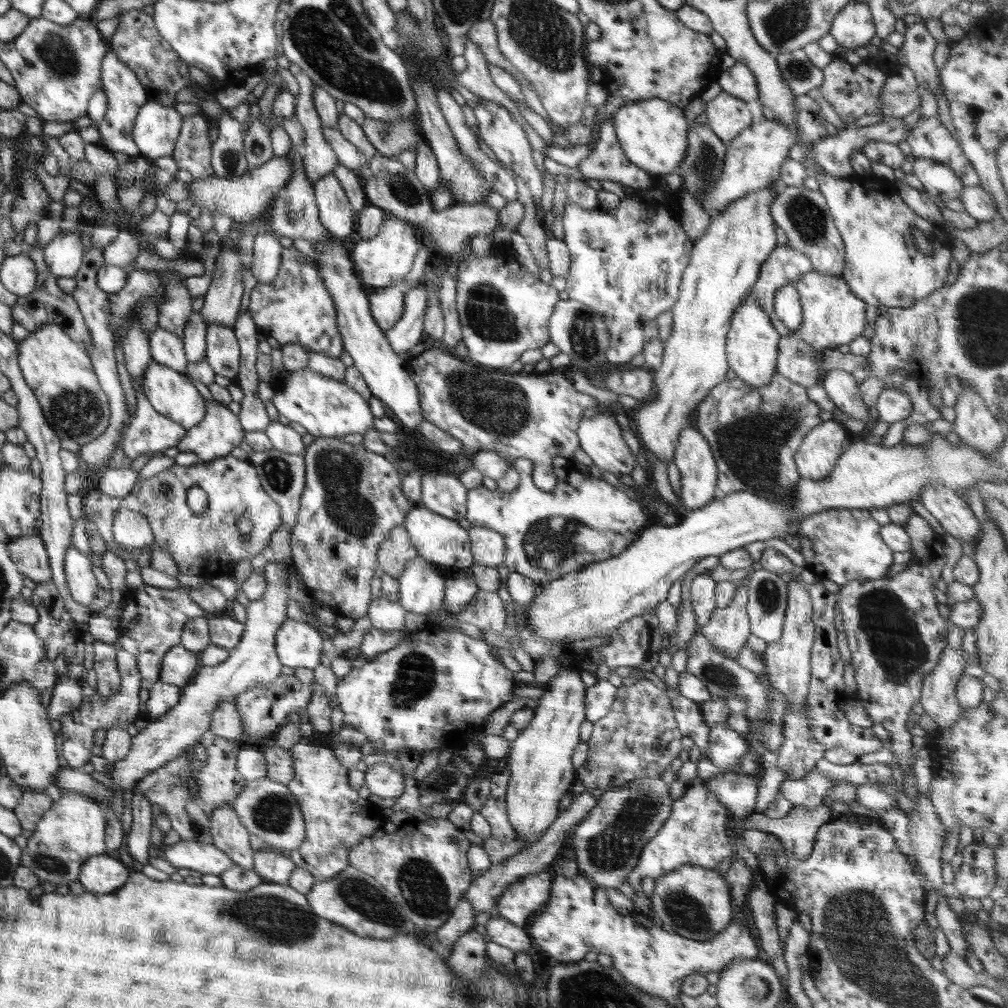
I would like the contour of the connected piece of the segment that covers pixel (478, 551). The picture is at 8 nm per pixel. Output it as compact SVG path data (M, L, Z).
M471 526L467 530L470 539L473 564L482 564L488 568L497 568L503 563L503 536L486 527Z

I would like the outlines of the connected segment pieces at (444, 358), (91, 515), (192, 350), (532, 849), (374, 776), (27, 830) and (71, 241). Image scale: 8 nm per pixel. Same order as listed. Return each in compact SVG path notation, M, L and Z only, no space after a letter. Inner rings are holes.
M430 348L430 350L425 350L420 355L412 357L412 359L405 363L405 369L410 375L410 378L416 384L418 389L418 396L420 399L421 411L423 414L423 420L432 422L440 430L447 432L454 438L458 439L462 443L462 452L463 454L473 457L478 451L494 451L498 453L498 456L501 456L506 461L512 461L516 458L527 458L534 463L534 470L532 470L532 481L537 488L544 490L545 492L550 492L550 489L553 489L556 485L556 475L553 471L553 460L555 456L563 456L564 458L573 459L573 454L576 452L576 449L580 449L579 438L577 435L577 428L580 422L580 419L583 416L583 410L587 409L589 406L598 406L597 400L586 394L585 392L580 392L574 388L573 382L566 378L566 376L548 372L545 373L534 373L534 374L525 374L524 372L514 373L508 370L507 368L492 368L486 367L469 360L461 360L455 354L448 352L446 350L440 350L440 348Z
M226 455L220 459L211 460L209 463L200 462L192 466L180 466L174 463L147 480L138 482L136 489L125 497L108 496L98 490L92 490L84 495L82 503L84 516L96 524L97 532L104 538L108 550L119 558L133 560L140 568L148 568L152 562L149 550L140 548L136 552L131 552L118 545L114 540L113 518L121 508L129 508L144 514L153 532L154 546L170 554L170 558L176 562L180 574L198 576L203 578L205 582L211 582L218 576L229 575L231 573L230 567L234 567L238 561L251 560L261 554L262 550L269 546L270 534L281 525L280 507L262 488L255 468L247 460L240 460L233 455ZM163 484L170 486L167 493L164 493ZM194 486L202 488L208 496L208 511L204 511L202 514L195 514L186 503L186 492L188 492L188 488L194 488ZM240 516L246 516L252 521L253 529L248 538L240 536L240 532L236 530L235 522Z
M191 311L182 338L188 362L200 362L205 359L207 325L201 312Z
M584 791L579 795L573 795L573 802L564 811L559 811L559 815L556 817L554 822L551 822L550 828L548 828L547 833L544 833L541 839L538 839L530 847L524 847L522 851L514 856L507 858L504 862L500 864L492 864L491 867L473 877L473 881L470 883L468 890L465 892L465 898L470 901L472 908L475 910L476 914L490 910L494 905L497 904L499 896L506 890L509 884L519 881L523 876L528 874L540 873L547 870L547 867L558 858L558 852L562 848L566 838L566 832L572 830L573 826L580 824L583 818L589 815L590 810L593 810L596 806L597 799L590 793L590 791Z
M376 763L365 772L368 790L382 799L401 796L404 792L404 779L390 763Z
M26 789L22 793L18 804L13 808L21 824L21 835L30 839L37 829L37 823L44 818L44 814L52 807L52 798L40 791Z
M76 229L59 233L44 248L44 260L48 268L58 277L73 277L84 262L84 246Z

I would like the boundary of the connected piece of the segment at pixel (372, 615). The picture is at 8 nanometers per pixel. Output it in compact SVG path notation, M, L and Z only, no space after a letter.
M381 597L371 601L367 615L374 629L390 634L390 632L404 632L406 612L398 602Z

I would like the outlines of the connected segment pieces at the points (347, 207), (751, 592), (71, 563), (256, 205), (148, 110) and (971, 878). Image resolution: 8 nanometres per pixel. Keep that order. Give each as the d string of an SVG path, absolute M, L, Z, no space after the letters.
M332 174L313 185L320 223L331 236L342 239L354 229L354 210L340 181Z
M756 566L755 572L748 576L747 614L750 618L750 633L767 643L780 639L787 608L787 578Z
M72 544L66 550L64 572L72 601L89 606L97 597L100 574L95 570L91 560Z
M286 155L273 156L266 164L248 170L242 176L222 178L213 174L204 179L194 178L188 200L194 202L194 205L199 204L202 212L220 213L230 216L236 222L250 223L256 216L260 216L260 212L264 212L270 207L272 198L279 193L284 184L289 182L292 176L292 167L293 164Z
M146 102L140 110L132 130L132 139L140 150L139 155L148 159L173 154L182 118L176 108Z
M972 842L960 848L963 863L955 872L952 886L970 898L988 896L997 880L992 849L983 842Z

